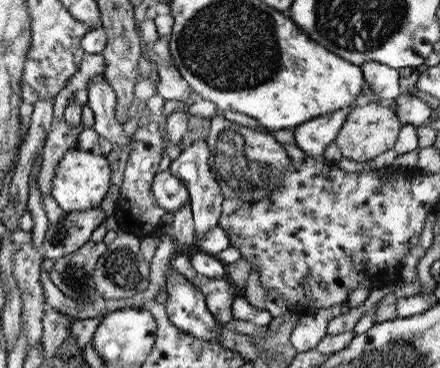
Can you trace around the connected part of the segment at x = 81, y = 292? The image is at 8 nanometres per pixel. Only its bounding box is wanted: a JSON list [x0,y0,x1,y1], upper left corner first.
[48,241,106,303]

